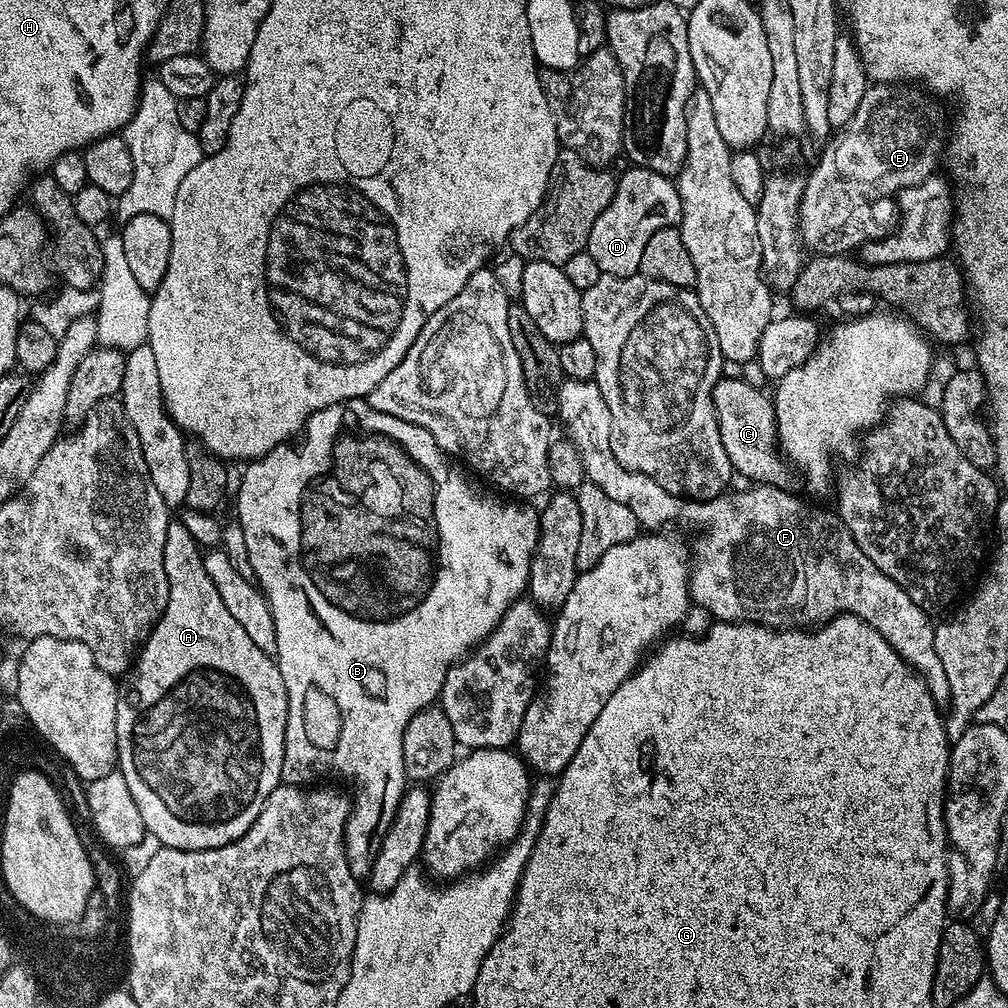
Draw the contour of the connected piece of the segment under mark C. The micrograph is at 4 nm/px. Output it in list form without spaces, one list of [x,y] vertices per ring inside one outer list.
[[[728,378],[720,379],[714,386],[712,401],[716,407],[722,446],[726,446],[726,458],[730,458],[733,469],[739,475],[741,472],[748,482],[783,485],[788,476],[788,468],[784,465],[785,457],[780,452],[781,457],[776,453],[778,437],[773,401],[769,397],[767,400],[754,385]]]

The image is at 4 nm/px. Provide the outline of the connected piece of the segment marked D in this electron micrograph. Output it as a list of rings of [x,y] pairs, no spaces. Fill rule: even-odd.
[[[628,166],[616,181],[616,199],[612,201],[607,212],[598,214],[598,222],[590,230],[587,251],[594,262],[598,262],[601,273],[606,276],[635,276],[639,273],[642,262],[642,250],[654,234],[654,230],[671,228],[680,223],[680,189],[675,179],[658,174],[653,168]]]

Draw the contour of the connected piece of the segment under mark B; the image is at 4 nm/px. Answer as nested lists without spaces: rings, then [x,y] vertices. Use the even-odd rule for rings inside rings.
[[[367,399],[343,400],[340,404],[332,404],[329,408],[315,412],[295,442],[280,444],[260,459],[251,461],[245,467],[248,469],[240,480],[240,493],[236,496],[235,519],[245,535],[246,550],[249,551],[255,579],[272,608],[276,627],[274,659],[280,666],[282,682],[288,695],[288,725],[280,779],[293,786],[307,785],[312,768],[321,764],[352,780],[356,787],[356,800],[354,796],[344,827],[344,853],[348,856],[350,870],[357,878],[371,877],[378,850],[382,850],[382,842],[388,833],[376,832],[374,794],[376,786],[384,786],[384,768],[392,768],[392,752],[402,752],[402,738],[410,718],[439,701],[448,669],[467,656],[481,640],[485,640],[496,629],[505,610],[525,595],[532,556],[540,540],[537,509],[527,508],[524,502],[507,504],[492,496],[479,496],[448,463],[449,457],[426,430],[402,418],[374,410]]]

